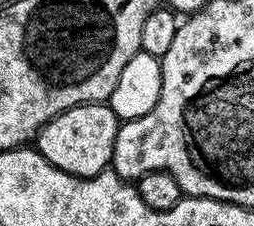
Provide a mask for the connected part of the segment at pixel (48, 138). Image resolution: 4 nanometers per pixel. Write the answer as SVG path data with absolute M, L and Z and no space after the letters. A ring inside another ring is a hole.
M108 102L84 103L59 113L37 133L35 149L43 158L81 179L91 179L112 164L119 120Z

